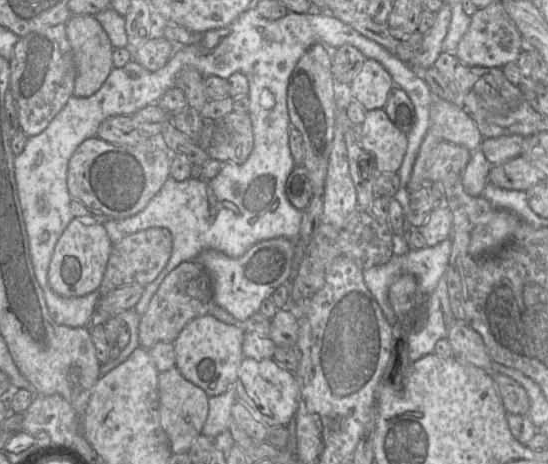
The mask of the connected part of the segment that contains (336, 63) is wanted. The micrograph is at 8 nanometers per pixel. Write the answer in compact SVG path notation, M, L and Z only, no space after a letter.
M349 44L331 50L331 69L334 79L339 84L350 84L361 70L366 57Z

